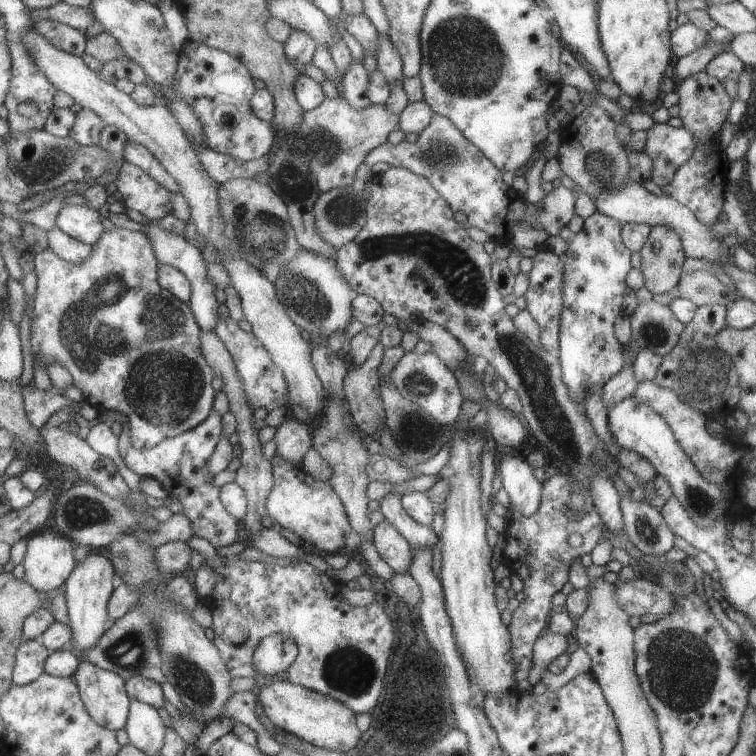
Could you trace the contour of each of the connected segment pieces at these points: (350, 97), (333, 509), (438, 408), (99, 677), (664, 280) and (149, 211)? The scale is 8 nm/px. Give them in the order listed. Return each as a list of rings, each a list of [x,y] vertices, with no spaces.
[[[355,61],[354,65],[347,71],[344,80],[343,98],[346,98],[354,109],[365,110],[373,106],[374,102],[370,99],[369,89],[372,83],[371,74],[363,62]]]
[[[276,454],[275,488],[270,494],[267,508],[269,515],[281,526],[297,533],[302,541],[313,543],[322,554],[338,554],[346,551],[346,538],[354,532],[349,512],[343,499],[337,494],[331,481],[316,480],[306,472],[304,462],[294,463]]]
[[[408,352],[396,366],[391,380],[405,398],[417,403],[437,424],[452,426],[458,419],[465,396],[461,394],[461,386],[453,371],[434,352]]]
[[[84,661],[75,678],[81,687],[82,697],[85,699],[89,712],[101,726],[109,727],[114,731],[127,729],[127,724],[131,718],[133,699],[127,690],[128,680],[124,676],[102,669],[95,663]]]
[[[657,225],[639,252],[646,289],[652,295],[672,291],[678,285],[687,258],[678,234],[666,226]]]
[[[128,161],[123,167],[116,184],[127,206],[139,211],[151,222],[164,218],[168,214],[173,214],[172,192],[164,189],[164,186],[161,186],[153,177],[150,177],[150,174],[147,174],[140,166]]]

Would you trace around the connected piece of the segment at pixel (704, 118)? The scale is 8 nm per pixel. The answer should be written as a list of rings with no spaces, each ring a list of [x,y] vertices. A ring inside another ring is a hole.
[[[704,70],[688,76],[684,81],[673,84],[680,102],[680,120],[683,128],[695,139],[695,150],[692,157],[678,168],[674,179],[663,188],[663,193],[679,204],[686,206],[696,219],[706,227],[714,225],[725,213],[725,192],[730,180],[728,178],[730,161],[719,142],[720,130],[727,121],[731,108],[731,98],[725,90],[723,82],[710,76]]]

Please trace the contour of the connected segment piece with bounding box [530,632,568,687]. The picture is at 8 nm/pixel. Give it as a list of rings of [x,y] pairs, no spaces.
[[[546,634],[535,643],[533,649],[533,668],[530,670],[530,684],[532,687],[542,681],[542,673],[547,667],[560,657],[568,648],[567,636],[560,634]]]

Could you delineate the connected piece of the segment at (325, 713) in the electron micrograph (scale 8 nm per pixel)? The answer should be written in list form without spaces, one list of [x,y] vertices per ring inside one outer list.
[[[286,680],[262,687],[260,701],[275,726],[296,734],[308,743],[342,753],[360,744],[362,730],[358,728],[356,712],[336,698]]]

